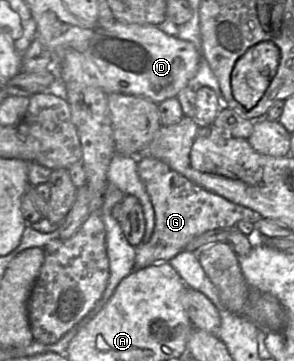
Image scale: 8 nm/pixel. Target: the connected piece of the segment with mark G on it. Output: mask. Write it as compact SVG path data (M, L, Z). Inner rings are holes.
M146 154L137 158L139 177L144 183L154 207L155 227L149 241L136 248L135 269L169 262L186 250L191 240L207 231L233 228L241 220L255 224L262 219L258 212L206 190L158 158Z

